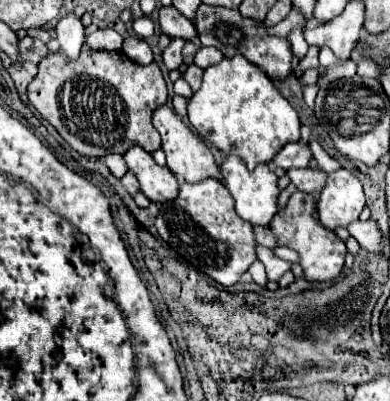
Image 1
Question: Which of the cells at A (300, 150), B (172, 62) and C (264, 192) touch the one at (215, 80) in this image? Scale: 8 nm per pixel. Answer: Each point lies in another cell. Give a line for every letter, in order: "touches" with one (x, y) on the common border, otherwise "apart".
A: touches (281, 149)
B: apart
C: touches (245, 163)

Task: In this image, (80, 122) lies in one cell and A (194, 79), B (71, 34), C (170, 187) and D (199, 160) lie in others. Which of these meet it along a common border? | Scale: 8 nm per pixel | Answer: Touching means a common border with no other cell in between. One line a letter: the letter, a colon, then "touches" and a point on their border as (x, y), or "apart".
A: apart
B: touches (71, 58)
C: touches (139, 146)
D: touches (154, 126)

